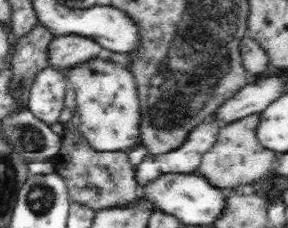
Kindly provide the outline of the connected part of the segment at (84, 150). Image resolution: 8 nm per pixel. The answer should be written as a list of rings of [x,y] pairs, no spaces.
[[[77,111],[63,126],[61,147],[49,160],[54,165],[54,171],[65,180],[71,203],[101,210],[138,201],[141,194],[135,182],[135,167],[129,162],[128,154],[123,151],[95,151],[80,130],[80,115]]]

